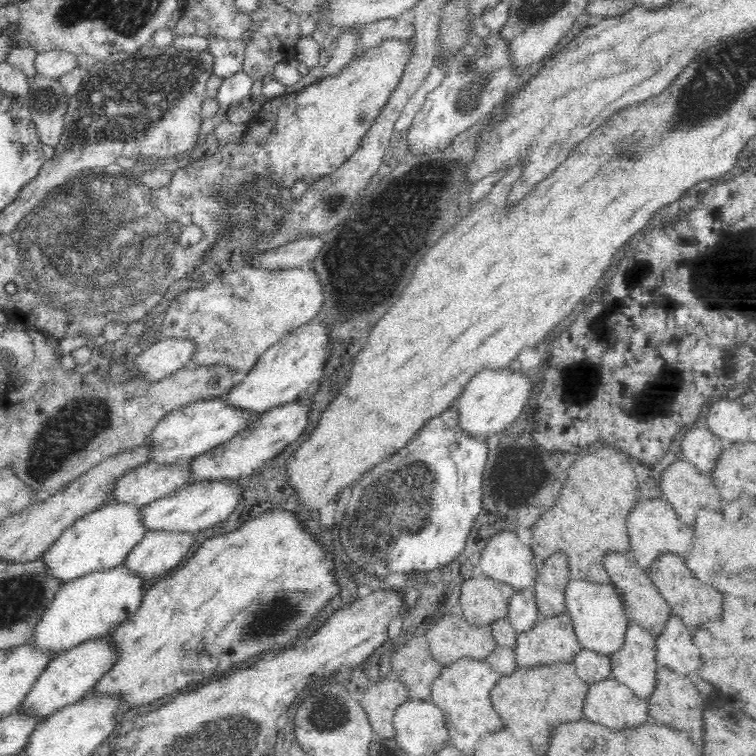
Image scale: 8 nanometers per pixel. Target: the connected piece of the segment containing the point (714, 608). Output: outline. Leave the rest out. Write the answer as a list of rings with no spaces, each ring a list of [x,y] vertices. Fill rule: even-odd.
[[[664,552],[656,560],[653,560],[645,570],[646,575],[657,586],[670,610],[674,611],[686,624],[704,624],[710,618],[716,618],[720,614],[720,604],[722,604],[722,592],[726,590],[716,590],[692,576],[692,572],[684,566],[684,560],[678,554]]]

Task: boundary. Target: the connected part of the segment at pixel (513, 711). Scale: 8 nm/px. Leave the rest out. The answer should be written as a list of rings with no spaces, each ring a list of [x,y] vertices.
[[[561,660],[533,667],[516,666],[513,671],[501,675],[489,697],[506,726],[510,726],[510,718],[514,720],[514,716],[518,716],[516,720],[528,726],[524,734],[538,734],[538,746],[534,750],[542,754],[554,726],[584,718],[582,707],[588,687],[589,684],[576,674],[573,661]]]

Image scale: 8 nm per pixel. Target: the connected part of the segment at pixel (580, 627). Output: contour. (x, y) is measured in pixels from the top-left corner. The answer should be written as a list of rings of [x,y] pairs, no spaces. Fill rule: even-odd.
[[[570,576],[564,587],[564,600],[565,612],[571,618],[580,646],[607,656],[622,648],[629,620],[624,614],[623,602],[610,582],[595,583]]]

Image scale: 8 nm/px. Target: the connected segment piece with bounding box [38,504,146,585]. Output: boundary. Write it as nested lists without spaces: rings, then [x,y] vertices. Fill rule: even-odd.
[[[106,504],[80,517],[47,546],[38,559],[42,561],[45,576],[63,585],[97,570],[122,564],[126,553],[146,534],[138,513],[138,506]]]

